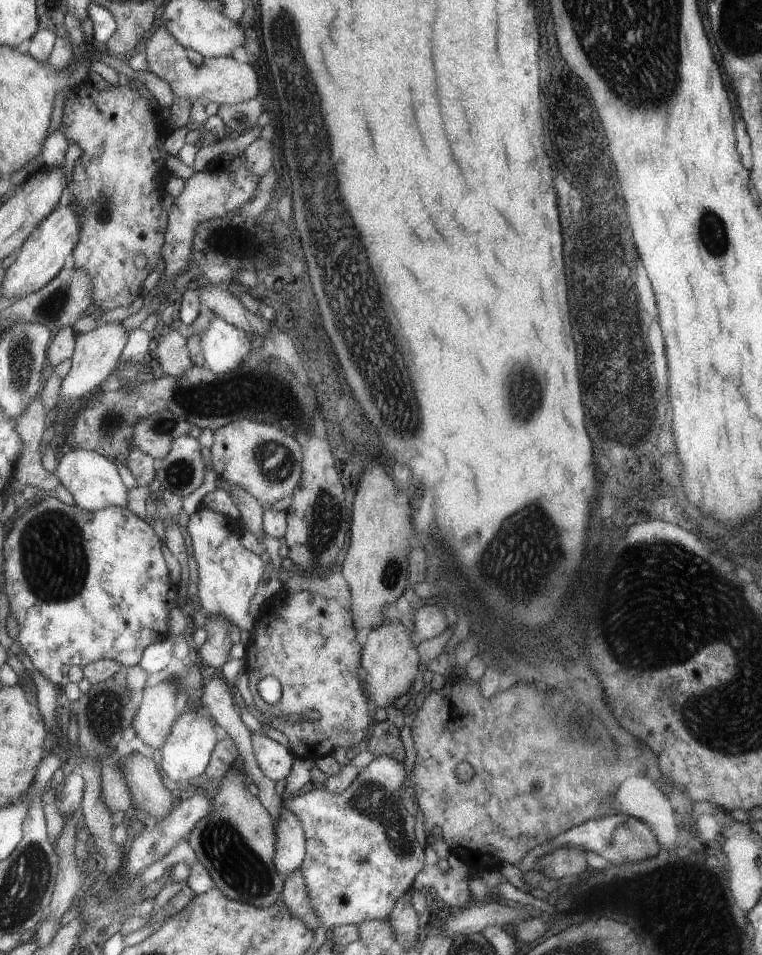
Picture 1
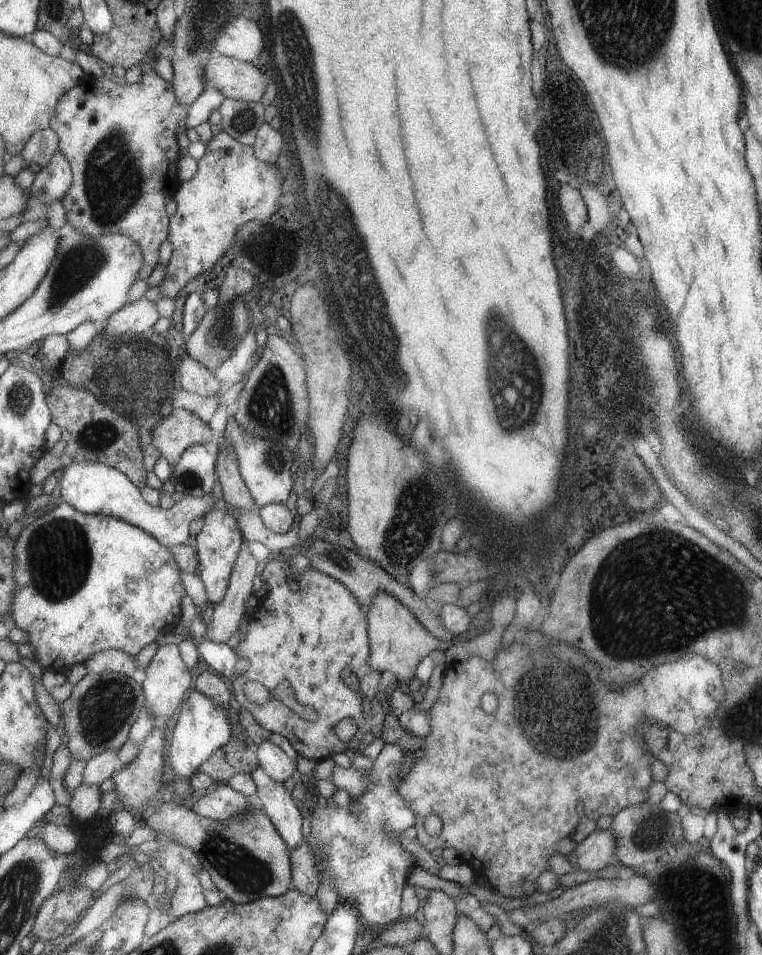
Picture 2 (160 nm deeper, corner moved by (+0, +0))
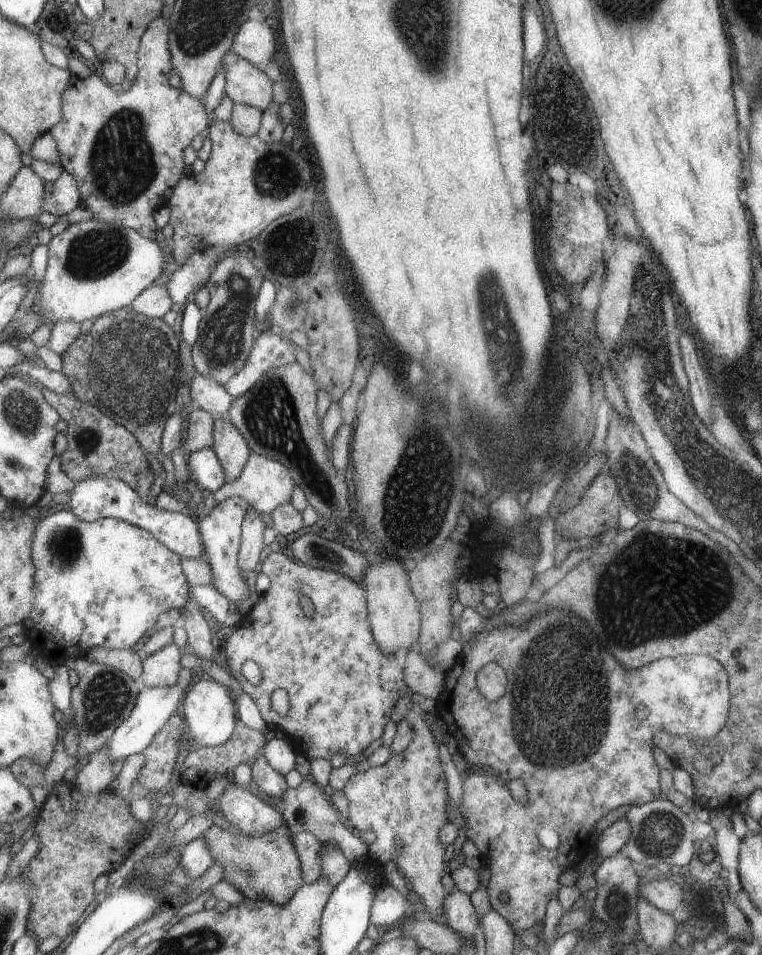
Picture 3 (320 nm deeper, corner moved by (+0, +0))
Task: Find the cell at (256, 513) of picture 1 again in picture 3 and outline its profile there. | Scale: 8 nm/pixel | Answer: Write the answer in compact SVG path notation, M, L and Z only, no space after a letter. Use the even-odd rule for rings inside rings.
M216 416L214 424L214 448L226 475L228 482L241 476L249 460L249 443L243 433L229 418Z

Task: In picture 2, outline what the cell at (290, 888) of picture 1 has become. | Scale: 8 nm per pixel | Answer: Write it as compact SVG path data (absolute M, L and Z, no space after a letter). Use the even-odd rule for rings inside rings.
M303 838L303 841L299 841L297 846L290 848L290 852L291 888L310 897L315 896L320 883L320 876L314 863L312 848Z

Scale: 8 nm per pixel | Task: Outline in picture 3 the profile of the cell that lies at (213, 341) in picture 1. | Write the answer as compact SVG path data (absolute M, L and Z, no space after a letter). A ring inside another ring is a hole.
M267 328L252 340L249 360L243 370L225 385L235 397L245 396L258 378L273 367L282 367L295 361L296 343L281 340L278 331Z

